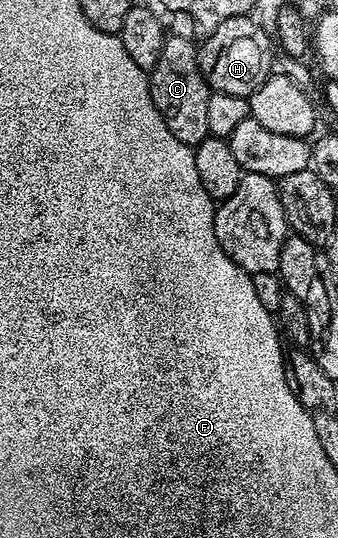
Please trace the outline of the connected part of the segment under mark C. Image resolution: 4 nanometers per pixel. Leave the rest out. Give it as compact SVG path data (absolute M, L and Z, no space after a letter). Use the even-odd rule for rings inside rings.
M167 36L160 59L156 59L156 67L148 73L150 94L152 103L156 103L156 111L160 111L164 123L168 123L168 131L172 131L180 143L191 147L210 136L208 99L212 90L198 66L198 50L199 46L191 38Z

